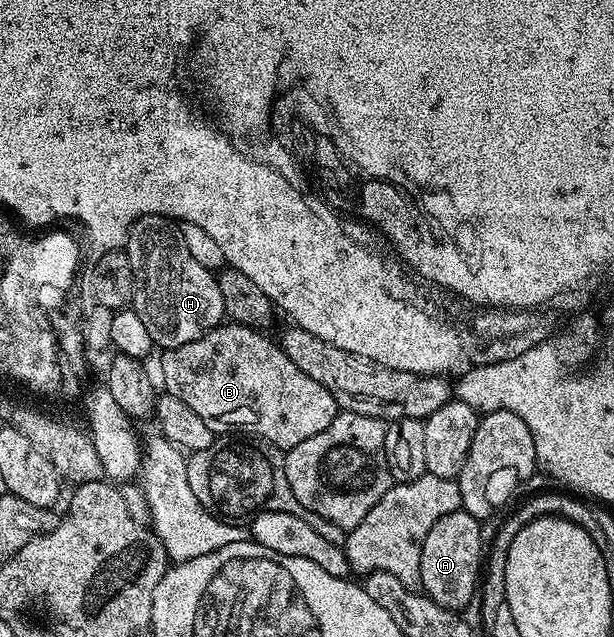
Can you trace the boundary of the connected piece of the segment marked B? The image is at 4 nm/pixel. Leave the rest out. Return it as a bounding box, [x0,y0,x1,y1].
[158,321,340,452]

